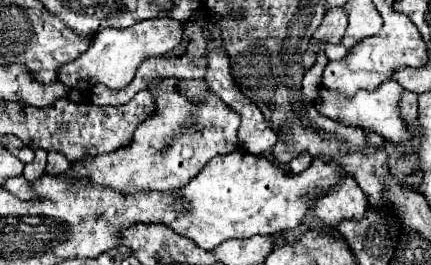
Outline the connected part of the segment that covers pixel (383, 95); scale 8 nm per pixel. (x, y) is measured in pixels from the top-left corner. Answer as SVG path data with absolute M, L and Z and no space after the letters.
M388 80L388 82L382 82L376 90L358 90L352 98L336 92L336 90L328 90L324 88L324 98L318 96L314 106L320 114L340 122L340 124L346 124L346 126L356 126L356 128L364 128L368 132L374 132L374 134L380 134L386 138L386 142L404 142L404 140L410 140L410 132L408 132L408 126L402 122L400 114L398 114L398 100L402 96L404 88L394 82L394 80Z

